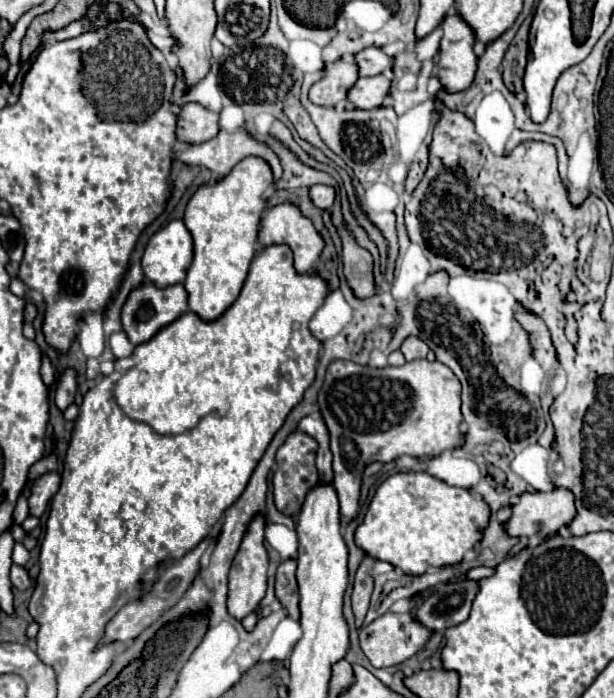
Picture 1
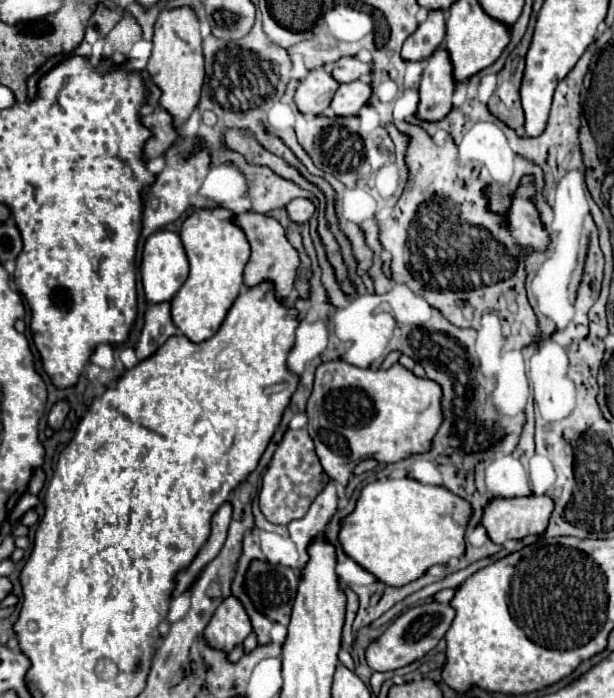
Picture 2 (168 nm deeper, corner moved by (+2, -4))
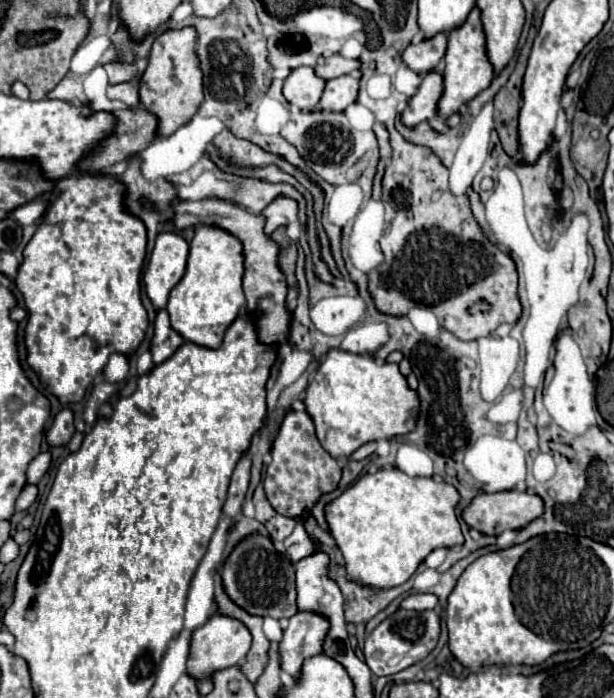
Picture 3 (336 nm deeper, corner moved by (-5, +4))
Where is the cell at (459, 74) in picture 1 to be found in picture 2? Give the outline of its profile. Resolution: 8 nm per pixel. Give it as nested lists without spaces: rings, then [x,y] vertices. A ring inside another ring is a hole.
[[[437,49],[425,63],[419,83],[417,117],[421,121],[441,121],[451,111],[455,81],[451,81],[451,59],[445,49]]]

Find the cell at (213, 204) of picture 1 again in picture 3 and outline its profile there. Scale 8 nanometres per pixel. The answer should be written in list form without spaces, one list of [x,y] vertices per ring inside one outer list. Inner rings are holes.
[[[198,225],[190,243],[188,267],[182,281],[172,289],[168,299],[168,313],[172,327],[186,339],[202,347],[218,347],[230,323],[246,307],[242,293],[242,245],[222,233],[222,229],[210,229],[210,225]]]

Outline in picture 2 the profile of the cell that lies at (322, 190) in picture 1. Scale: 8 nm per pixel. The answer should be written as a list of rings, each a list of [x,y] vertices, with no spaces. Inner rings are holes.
[[[293,199],[285,205],[285,209],[287,209],[287,215],[293,223],[307,223],[315,211],[315,207],[309,199]]]

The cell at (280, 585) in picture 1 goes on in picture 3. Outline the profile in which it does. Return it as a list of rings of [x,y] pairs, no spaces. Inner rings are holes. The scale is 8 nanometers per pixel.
[[[248,535],[246,539],[242,539],[226,559],[222,569],[226,593],[236,605],[240,605],[252,615],[276,617],[276,619],[290,619],[298,611],[294,609],[296,601],[294,577],[296,575],[292,561],[282,553],[278,553],[272,541],[262,535]]]

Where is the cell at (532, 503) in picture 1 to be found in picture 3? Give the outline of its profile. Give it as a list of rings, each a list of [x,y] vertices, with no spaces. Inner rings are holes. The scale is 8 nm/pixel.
[[[500,491],[500,493],[480,493],[472,499],[470,507],[464,509],[462,517],[472,527],[484,535],[500,535],[506,529],[522,529],[530,521],[542,517],[544,505],[542,497],[536,493],[520,493],[520,491]]]

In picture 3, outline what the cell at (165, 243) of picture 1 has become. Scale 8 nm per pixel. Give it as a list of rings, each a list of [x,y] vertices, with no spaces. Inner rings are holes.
[[[166,231],[156,237],[150,263],[144,271],[146,293],[156,309],[166,307],[170,291],[186,271],[188,253],[190,253],[190,245],[182,235]]]

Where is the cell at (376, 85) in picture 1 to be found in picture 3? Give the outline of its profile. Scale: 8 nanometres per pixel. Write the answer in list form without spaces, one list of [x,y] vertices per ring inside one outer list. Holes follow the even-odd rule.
[[[342,75],[326,81],[322,95],[322,107],[326,111],[344,111],[350,103],[358,99],[358,79],[352,75]]]

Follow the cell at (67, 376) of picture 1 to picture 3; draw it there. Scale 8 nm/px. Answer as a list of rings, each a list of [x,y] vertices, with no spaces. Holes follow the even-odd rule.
[[[64,407],[52,421],[46,437],[48,437],[48,443],[50,447],[54,445],[66,445],[74,433],[74,423],[72,423],[72,411],[68,407]]]

